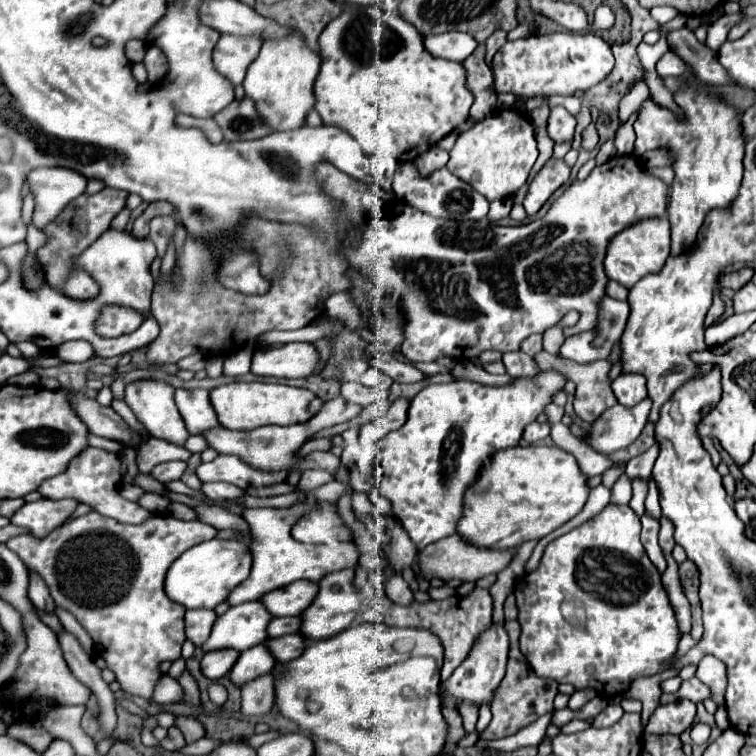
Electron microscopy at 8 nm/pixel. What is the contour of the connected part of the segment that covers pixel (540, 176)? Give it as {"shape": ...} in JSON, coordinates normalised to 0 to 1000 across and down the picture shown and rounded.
{"shape":[[[729,208],[702,237],[700,242],[700,253],[694,258],[692,274],[697,279],[697,284],[708,284],[716,271],[729,261],[729,255],[734,250],[739,250],[750,237],[753,237],[753,221],[747,218],[745,210],[734,210]]]}

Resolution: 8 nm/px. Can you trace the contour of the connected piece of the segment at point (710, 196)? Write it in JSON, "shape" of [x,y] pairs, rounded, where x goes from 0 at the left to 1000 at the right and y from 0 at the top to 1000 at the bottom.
{"shape":[[[906,118],[903,123],[893,126],[893,134],[906,144],[906,160],[898,160],[890,147],[872,142],[864,134],[851,136],[840,160],[840,202],[851,205],[851,200],[885,194],[888,205],[893,208],[893,239],[888,245],[882,284],[888,295],[888,337],[901,337],[919,324],[922,306],[927,303],[933,284],[940,276],[962,276],[972,266],[983,234],[980,213],[985,184],[980,179],[972,144],[962,142],[948,126]]]}

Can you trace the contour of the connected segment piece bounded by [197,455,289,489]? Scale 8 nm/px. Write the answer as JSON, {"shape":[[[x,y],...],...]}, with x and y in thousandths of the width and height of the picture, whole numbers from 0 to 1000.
{"shape":[[[287,602],[279,612],[261,618],[261,631],[271,636],[298,636],[313,644],[345,644],[374,638],[382,623],[352,624],[319,610],[313,602]]]}

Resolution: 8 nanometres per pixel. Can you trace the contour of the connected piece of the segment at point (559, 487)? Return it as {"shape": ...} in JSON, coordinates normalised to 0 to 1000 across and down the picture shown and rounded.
{"shape":[[[700,589],[700,591],[681,591],[671,597],[660,597],[649,604],[649,612],[636,623],[634,634],[626,639],[626,644],[615,655],[615,676],[604,694],[604,702],[610,710],[615,710],[620,718],[628,718],[634,724],[644,726],[684,726],[689,718],[700,713],[716,713],[758,687],[774,668],[779,657],[779,631],[766,620],[763,607],[758,599],[745,597],[742,591],[716,591],[716,589]]]}

